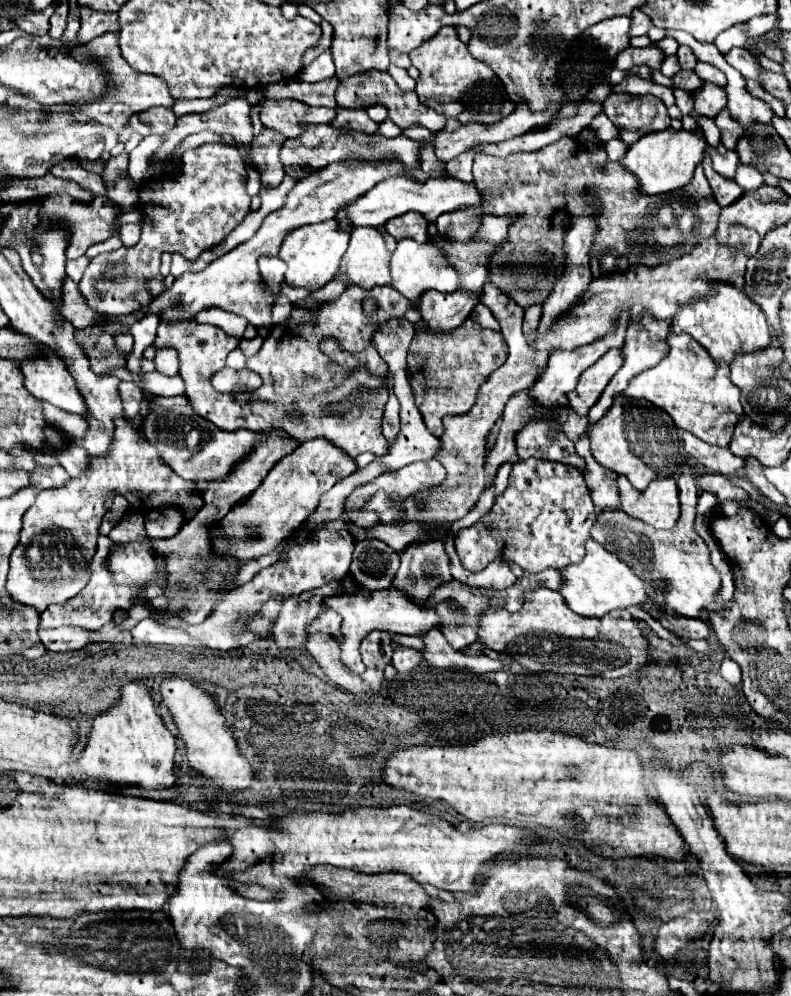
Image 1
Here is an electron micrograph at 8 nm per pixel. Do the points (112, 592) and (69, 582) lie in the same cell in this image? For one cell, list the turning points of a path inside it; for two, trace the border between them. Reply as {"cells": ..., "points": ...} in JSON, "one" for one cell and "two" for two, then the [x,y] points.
{"cells":"two","points":[[39,613],[44,612],[52,604],[64,604],[67,600],[74,598],[89,583],[91,560],[95,555],[100,535]]}

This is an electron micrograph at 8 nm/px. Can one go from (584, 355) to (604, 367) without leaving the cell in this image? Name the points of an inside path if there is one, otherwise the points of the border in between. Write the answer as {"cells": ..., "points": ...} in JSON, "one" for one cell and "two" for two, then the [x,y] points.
{"cells":"two","points":[[567,405],[566,393],[572,392],[576,388],[581,374],[588,370],[589,366],[592,366],[609,350],[613,348],[621,349]]}

